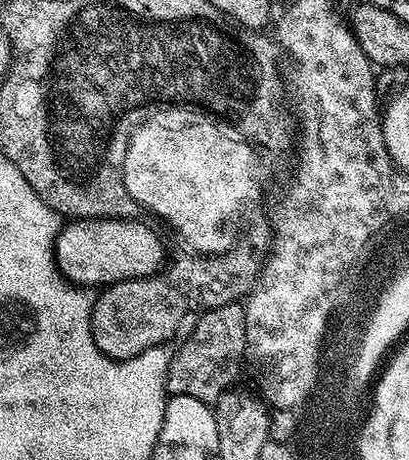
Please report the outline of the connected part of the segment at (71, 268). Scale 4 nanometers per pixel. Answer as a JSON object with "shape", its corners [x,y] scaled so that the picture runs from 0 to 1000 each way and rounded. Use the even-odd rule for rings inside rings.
{"shape":[[[208,472],[174,476],[134,522],[134,578],[176,620],[259,624],[315,607],[364,602],[401,583],[399,524],[350,476]]]}

